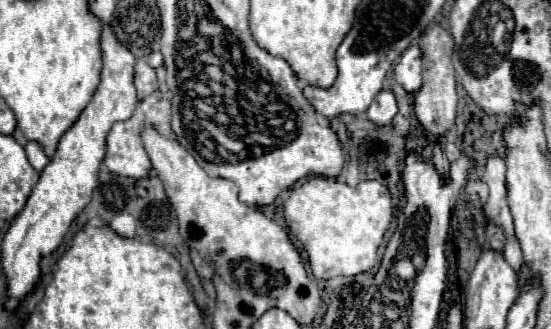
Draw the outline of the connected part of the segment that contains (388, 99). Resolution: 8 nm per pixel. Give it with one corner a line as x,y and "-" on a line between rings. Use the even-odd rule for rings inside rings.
382,89
376,99
372,101
372,105
368,107
366,115
368,119
372,119
376,125
388,125
392,121
392,117
396,115
398,111
398,103
396,103
396,97
390,89

